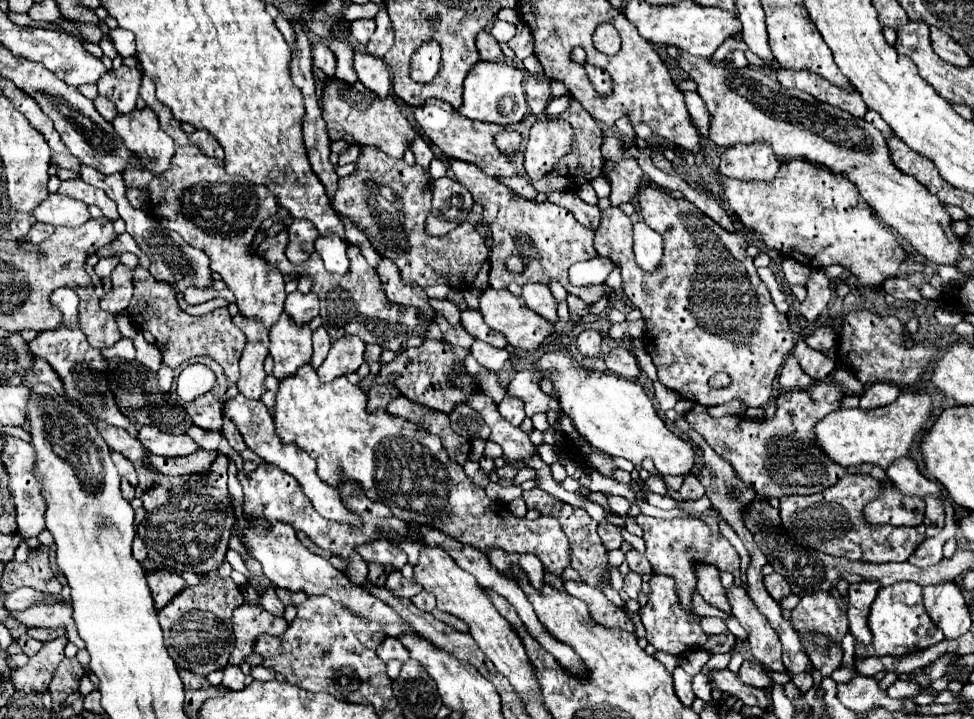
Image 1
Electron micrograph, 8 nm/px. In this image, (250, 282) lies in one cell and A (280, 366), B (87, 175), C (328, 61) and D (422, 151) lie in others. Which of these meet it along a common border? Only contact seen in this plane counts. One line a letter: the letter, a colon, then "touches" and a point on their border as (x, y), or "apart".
A: touches (276, 321)
B: touches (182, 237)
C: apart
D: apart

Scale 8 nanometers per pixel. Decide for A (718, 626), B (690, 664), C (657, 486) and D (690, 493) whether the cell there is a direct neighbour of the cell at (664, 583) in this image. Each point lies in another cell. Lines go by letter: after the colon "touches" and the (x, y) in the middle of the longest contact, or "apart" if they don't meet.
A: touches (704, 631)
B: touches (696, 649)
C: apart
D: apart

